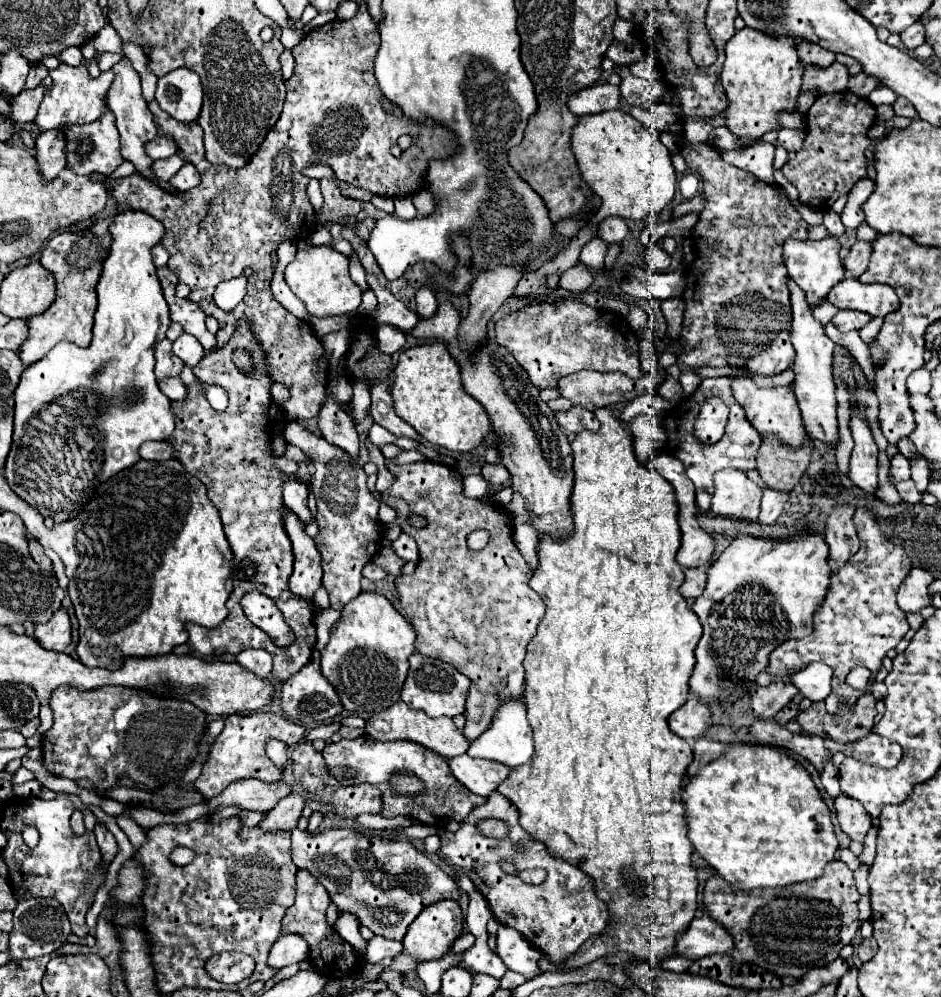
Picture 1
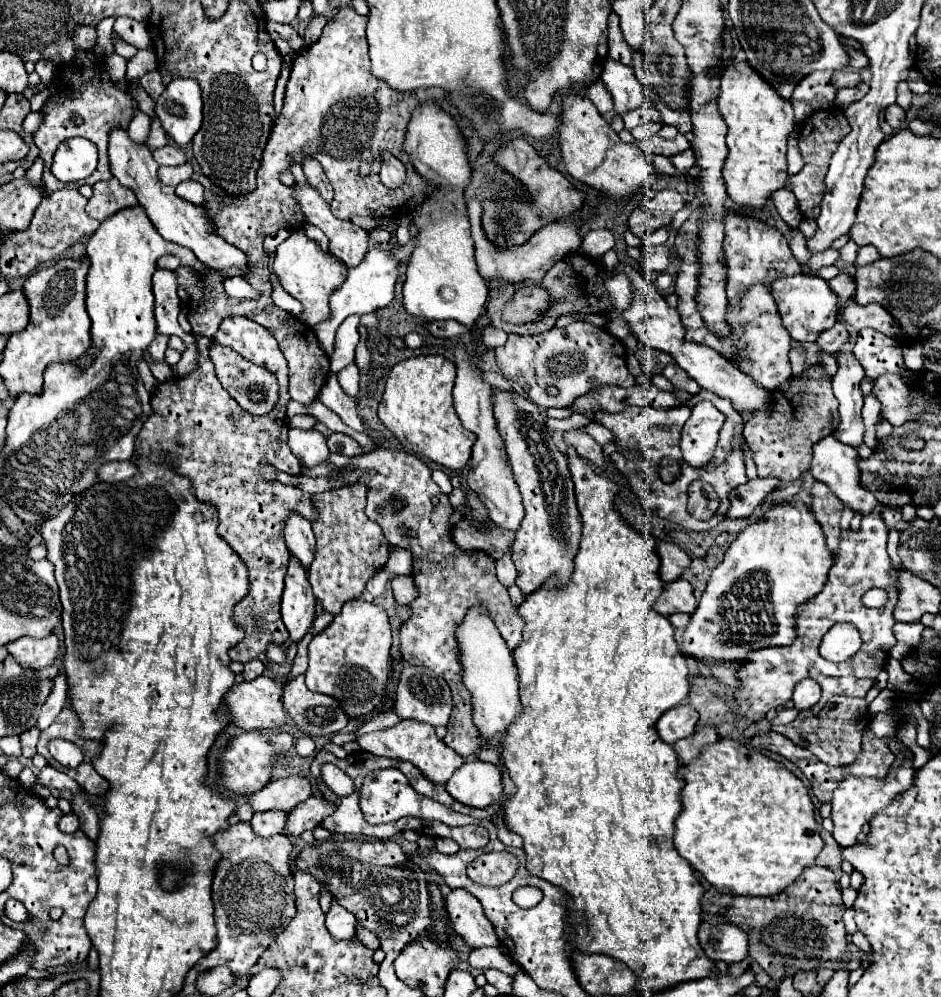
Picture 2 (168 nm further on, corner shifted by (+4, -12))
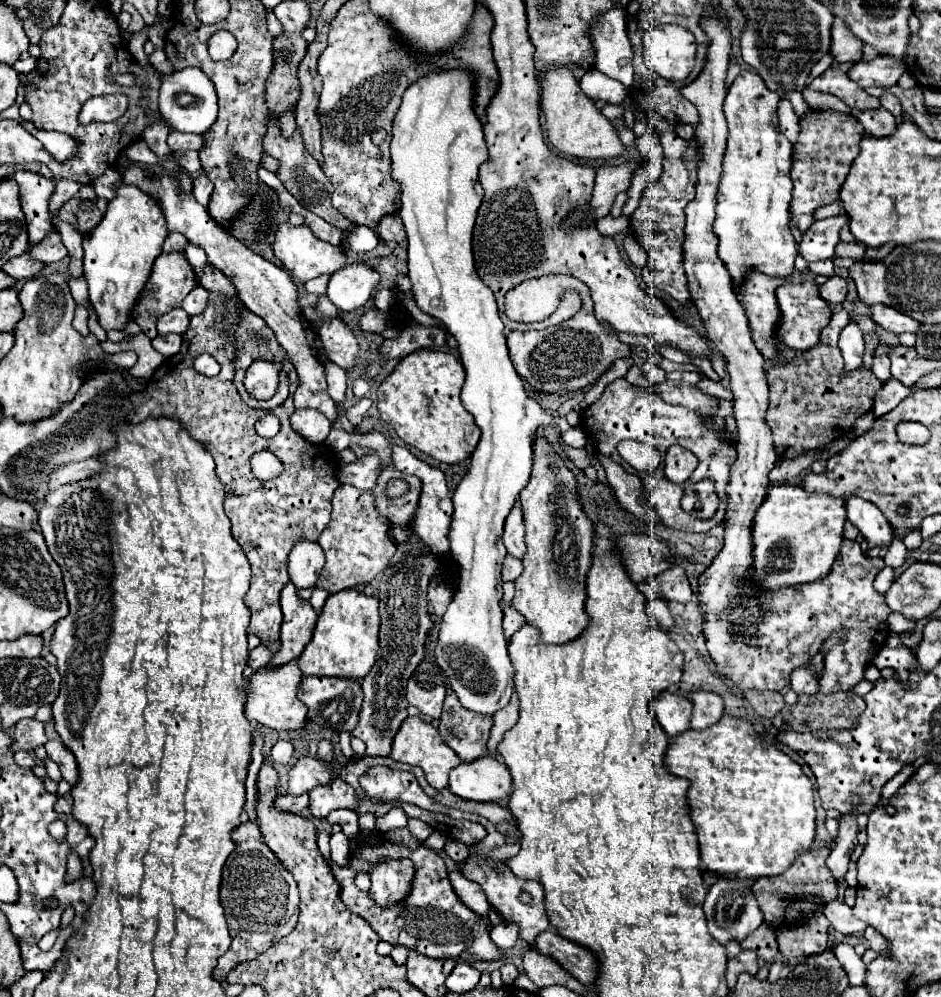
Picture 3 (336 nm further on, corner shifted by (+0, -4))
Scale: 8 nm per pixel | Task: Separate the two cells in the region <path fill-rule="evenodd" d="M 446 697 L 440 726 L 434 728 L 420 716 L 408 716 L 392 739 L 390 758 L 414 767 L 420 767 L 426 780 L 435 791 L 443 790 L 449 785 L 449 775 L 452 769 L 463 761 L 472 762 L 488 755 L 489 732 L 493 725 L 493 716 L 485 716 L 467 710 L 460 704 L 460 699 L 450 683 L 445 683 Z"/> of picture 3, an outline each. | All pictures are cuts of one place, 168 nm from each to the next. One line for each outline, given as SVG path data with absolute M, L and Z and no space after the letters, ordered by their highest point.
M445 683L446 697L442 717L439 718L439 734L442 740L456 751L464 762L472 762L488 755L489 732L493 716L485 716L467 710L450 683Z
M408 716L392 739L390 758L414 767L420 767L426 780L435 791L443 790L449 785L449 775L452 769L458 767L463 760L452 750L432 724L425 722L420 716Z

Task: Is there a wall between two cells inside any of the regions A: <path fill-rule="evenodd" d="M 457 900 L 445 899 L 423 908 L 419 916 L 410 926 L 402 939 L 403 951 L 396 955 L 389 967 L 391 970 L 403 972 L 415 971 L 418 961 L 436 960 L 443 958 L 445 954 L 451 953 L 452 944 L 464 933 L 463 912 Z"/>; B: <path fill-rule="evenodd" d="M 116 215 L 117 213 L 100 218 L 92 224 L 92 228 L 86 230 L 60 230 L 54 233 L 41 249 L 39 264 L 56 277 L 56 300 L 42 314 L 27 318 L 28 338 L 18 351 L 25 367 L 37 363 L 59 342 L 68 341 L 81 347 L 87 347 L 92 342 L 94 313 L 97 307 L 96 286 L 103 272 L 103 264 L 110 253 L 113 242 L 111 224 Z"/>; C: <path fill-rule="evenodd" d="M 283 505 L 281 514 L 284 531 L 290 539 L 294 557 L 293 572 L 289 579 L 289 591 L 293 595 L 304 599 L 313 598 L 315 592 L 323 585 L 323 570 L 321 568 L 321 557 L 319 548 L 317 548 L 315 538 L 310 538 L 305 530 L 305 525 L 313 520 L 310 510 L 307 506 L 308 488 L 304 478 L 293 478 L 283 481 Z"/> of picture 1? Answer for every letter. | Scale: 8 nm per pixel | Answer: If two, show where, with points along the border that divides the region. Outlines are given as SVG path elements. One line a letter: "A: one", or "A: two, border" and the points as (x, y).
A: one
B: one
C: two, border (284, 507), (287, 507), (305, 524)

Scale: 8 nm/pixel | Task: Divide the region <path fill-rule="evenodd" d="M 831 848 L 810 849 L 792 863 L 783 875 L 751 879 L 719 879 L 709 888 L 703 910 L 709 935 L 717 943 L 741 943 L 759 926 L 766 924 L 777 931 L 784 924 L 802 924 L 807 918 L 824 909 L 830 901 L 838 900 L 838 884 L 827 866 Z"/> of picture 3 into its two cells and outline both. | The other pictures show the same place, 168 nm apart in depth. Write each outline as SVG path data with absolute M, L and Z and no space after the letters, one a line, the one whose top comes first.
M831 848L810 849L792 863L792 867L783 875L755 879L753 896L760 907L766 926L777 931L784 924L802 924L807 918L824 909L830 901L838 900L838 884L827 866Z
M719 879L709 888L703 904L707 928L709 935L722 946L732 940L741 943L759 926L765 924L760 907L753 896L753 883L754 880L751 879Z

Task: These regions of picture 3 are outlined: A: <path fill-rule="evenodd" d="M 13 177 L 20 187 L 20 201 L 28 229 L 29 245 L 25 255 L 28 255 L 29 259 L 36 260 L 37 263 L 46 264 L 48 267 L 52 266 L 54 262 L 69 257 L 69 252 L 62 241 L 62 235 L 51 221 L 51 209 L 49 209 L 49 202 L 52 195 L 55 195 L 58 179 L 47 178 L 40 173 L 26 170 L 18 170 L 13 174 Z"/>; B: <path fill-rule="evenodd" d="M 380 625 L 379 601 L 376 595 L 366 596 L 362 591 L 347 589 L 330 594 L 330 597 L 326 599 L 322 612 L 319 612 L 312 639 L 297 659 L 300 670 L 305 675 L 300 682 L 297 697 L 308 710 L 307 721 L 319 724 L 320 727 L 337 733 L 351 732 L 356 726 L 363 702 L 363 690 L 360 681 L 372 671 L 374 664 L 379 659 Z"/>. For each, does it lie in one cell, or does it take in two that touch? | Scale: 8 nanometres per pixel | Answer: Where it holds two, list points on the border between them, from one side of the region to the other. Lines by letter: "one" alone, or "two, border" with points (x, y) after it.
A: two, border (54, 225), (40, 240), (29, 245)
B: two, border (305, 675), (335, 676), (355, 679), (359, 682)

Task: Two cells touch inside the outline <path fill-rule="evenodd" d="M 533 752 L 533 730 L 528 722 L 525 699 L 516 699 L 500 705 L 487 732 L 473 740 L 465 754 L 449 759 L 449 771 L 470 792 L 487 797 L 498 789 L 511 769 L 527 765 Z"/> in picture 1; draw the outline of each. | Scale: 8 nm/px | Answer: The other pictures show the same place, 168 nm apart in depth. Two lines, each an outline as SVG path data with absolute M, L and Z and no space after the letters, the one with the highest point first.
M516 699L500 705L487 732L483 732L479 738L473 740L465 754L472 756L472 758L500 762L500 764L513 769L527 765L532 759L533 752L533 730L528 722L525 699Z
M460 754L449 759L449 771L470 792L487 797L498 789L511 769L500 762Z

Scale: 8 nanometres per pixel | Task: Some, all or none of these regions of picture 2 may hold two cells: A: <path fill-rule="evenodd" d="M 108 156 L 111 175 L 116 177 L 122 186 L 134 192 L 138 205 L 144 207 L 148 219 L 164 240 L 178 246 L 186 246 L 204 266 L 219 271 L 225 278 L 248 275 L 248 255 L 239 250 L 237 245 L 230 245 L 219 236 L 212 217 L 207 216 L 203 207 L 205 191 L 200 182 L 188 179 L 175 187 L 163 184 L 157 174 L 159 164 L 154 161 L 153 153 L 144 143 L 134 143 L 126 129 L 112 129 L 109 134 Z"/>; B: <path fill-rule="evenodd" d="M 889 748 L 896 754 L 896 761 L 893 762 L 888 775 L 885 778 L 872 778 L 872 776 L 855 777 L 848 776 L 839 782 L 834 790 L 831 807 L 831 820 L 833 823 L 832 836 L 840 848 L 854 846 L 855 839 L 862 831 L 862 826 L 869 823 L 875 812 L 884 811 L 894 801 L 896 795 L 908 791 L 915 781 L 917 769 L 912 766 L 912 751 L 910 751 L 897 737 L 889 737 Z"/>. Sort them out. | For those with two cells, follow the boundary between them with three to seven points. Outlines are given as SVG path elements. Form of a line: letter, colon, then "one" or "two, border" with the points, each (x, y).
A: two, border (175, 187), (174, 191), (177, 195), (180, 195), (189, 202), (202, 206)
B: one

